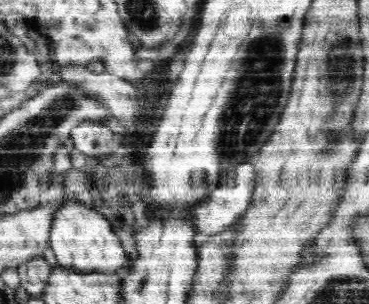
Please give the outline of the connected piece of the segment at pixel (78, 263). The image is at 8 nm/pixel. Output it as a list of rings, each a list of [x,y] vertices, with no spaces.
[[[82,202],[66,203],[57,212],[50,233],[49,248],[55,253],[58,266],[80,273],[116,275],[118,270],[128,268],[132,262],[122,249],[120,238],[114,232],[110,220]]]

